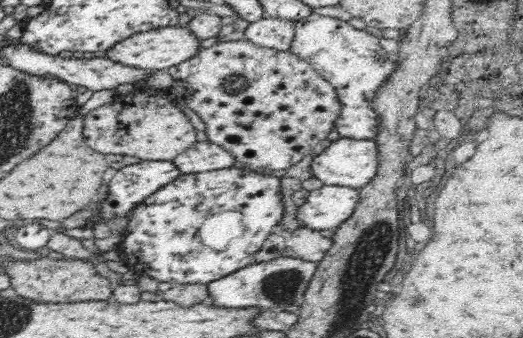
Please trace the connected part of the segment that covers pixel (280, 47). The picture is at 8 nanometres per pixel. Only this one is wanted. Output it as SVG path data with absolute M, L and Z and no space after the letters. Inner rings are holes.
M264 17L248 24L245 36L256 45L276 51L289 51L295 36L295 25L294 21Z

